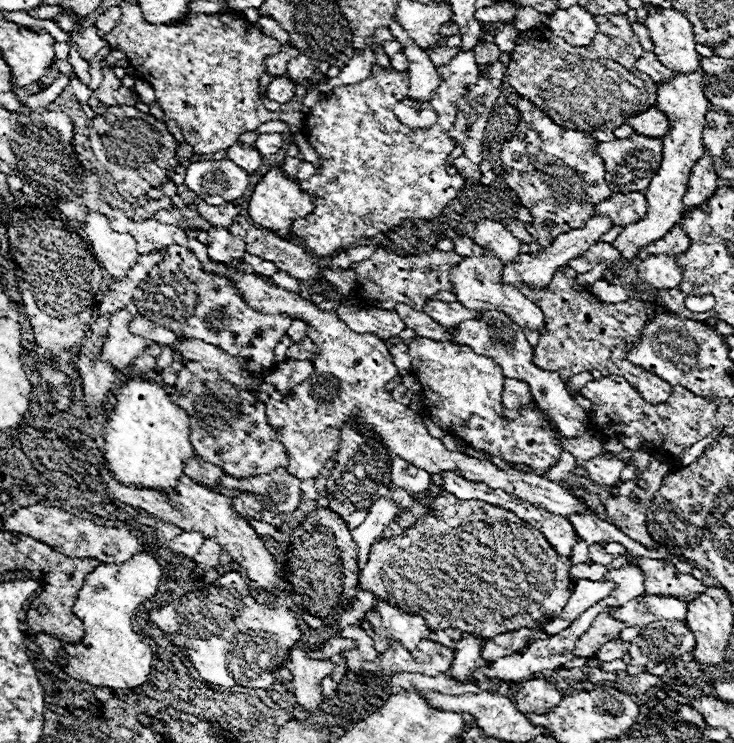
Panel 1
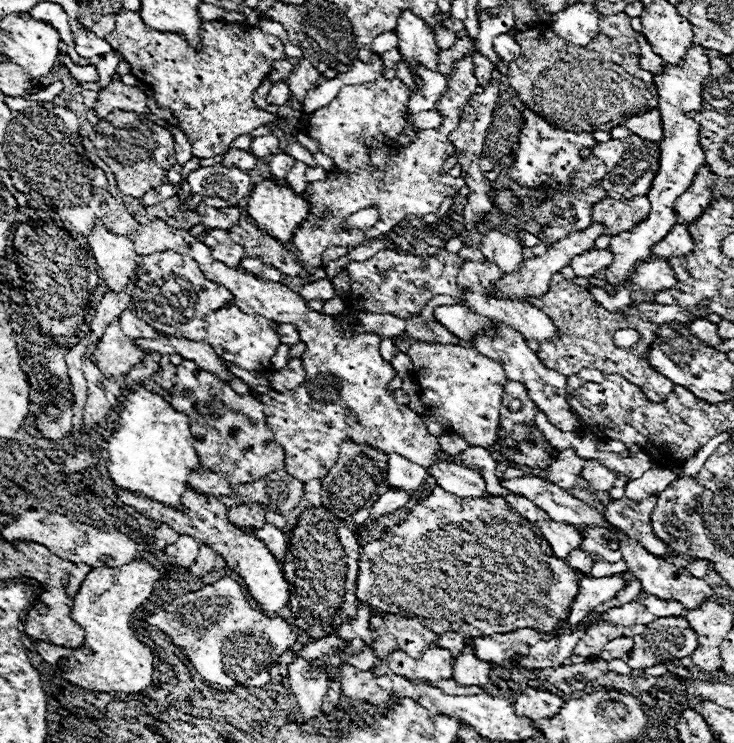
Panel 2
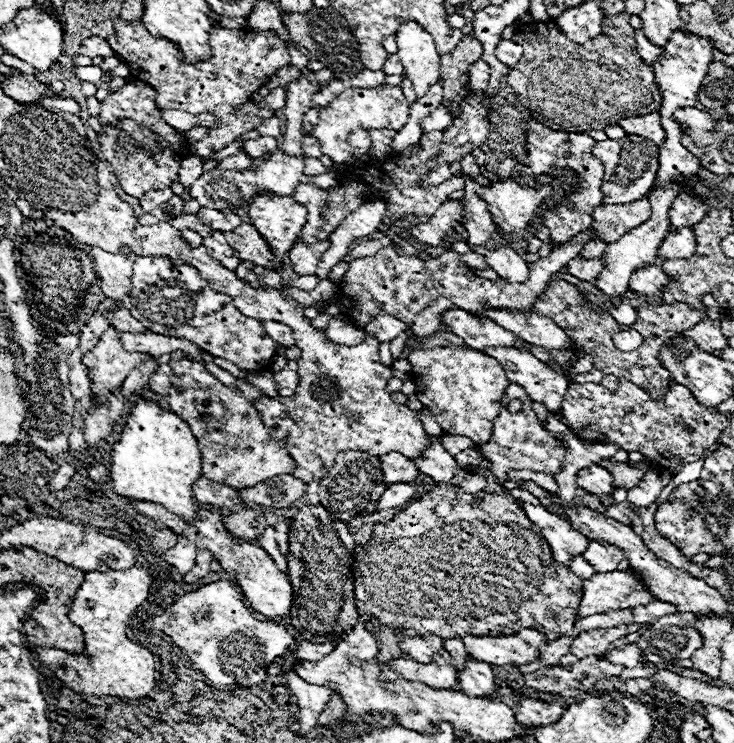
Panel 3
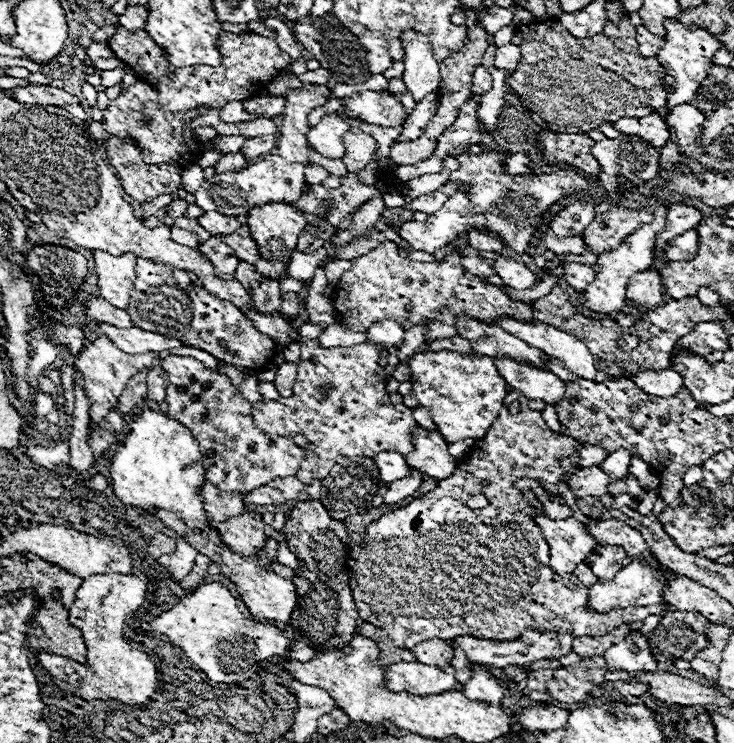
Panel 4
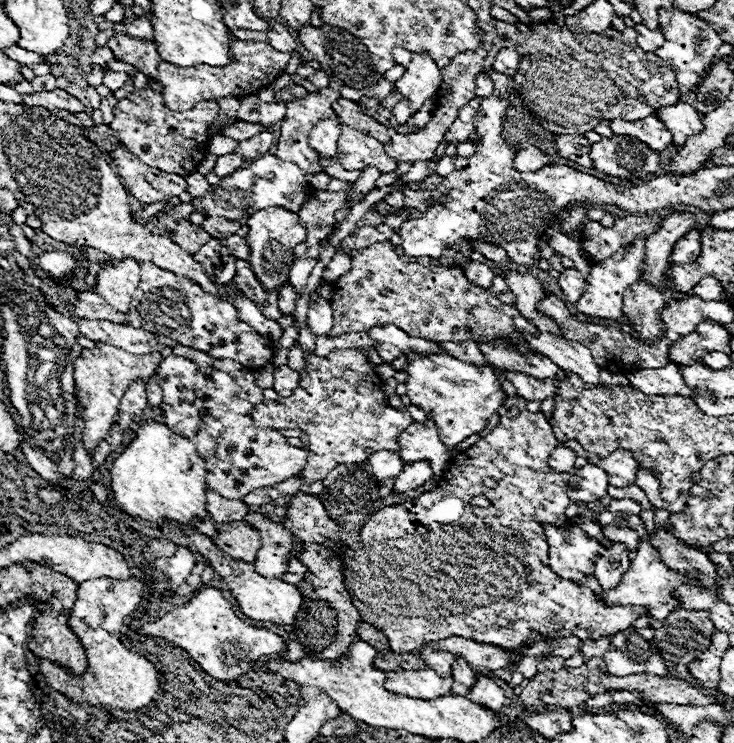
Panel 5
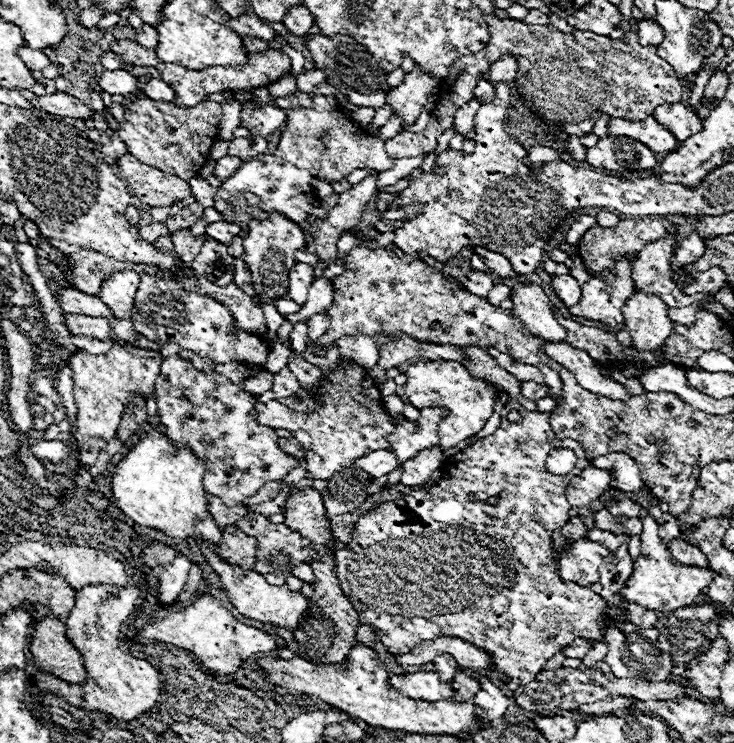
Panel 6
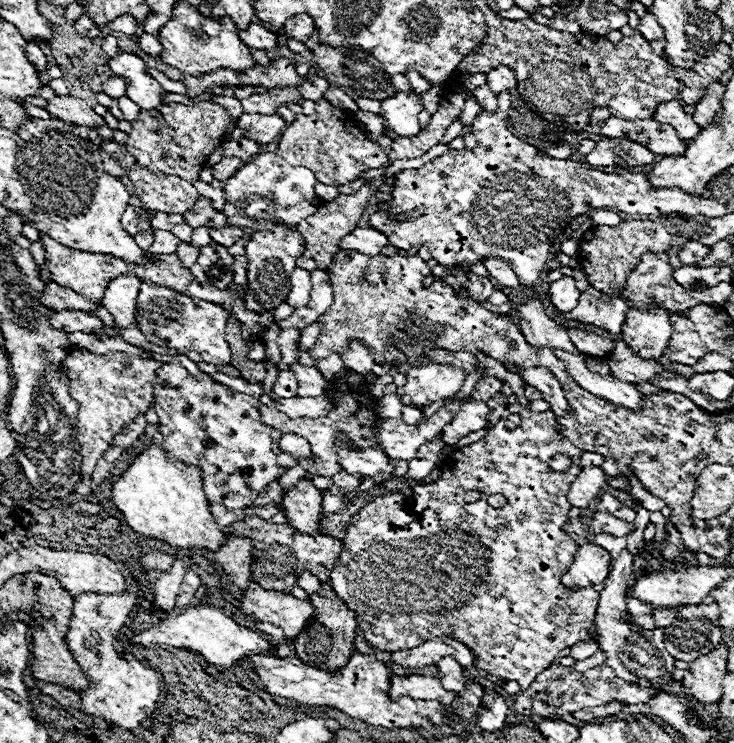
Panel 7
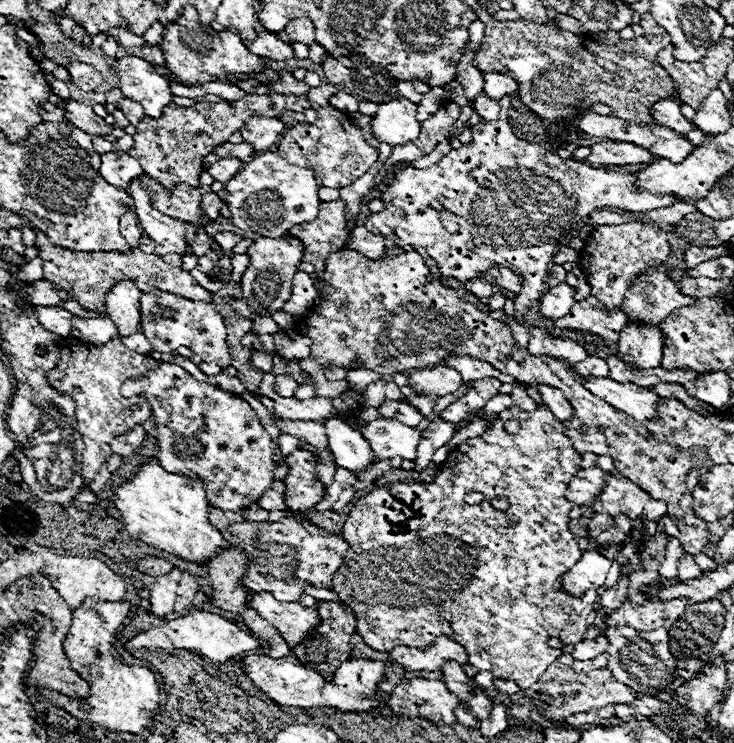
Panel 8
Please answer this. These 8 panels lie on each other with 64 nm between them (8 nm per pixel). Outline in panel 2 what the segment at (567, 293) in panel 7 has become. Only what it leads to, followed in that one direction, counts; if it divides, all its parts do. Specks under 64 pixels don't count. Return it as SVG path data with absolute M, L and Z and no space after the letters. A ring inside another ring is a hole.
M590 250L588 254L580 254L580 258L572 258L570 266L576 276L594 276L602 268L608 268L610 262L612 262L612 252Z

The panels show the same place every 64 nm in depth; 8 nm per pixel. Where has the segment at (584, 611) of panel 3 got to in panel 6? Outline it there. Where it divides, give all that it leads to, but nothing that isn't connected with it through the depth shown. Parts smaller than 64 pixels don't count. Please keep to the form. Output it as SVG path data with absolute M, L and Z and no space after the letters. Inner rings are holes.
M648 514L642 518L642 524L644 524L644 530L642 530L642 538L640 538L642 540L640 556L634 560L632 578L628 578L628 584L624 584L624 590L620 590L618 596L624 602L634 602L648 610L654 610L656 614L668 616L676 608L690 606L694 602L694 598L700 596L700 592L706 592L706 588L714 580L716 572L706 570L706 568L696 568L696 566L674 566L668 560L666 546L662 544L662 540L658 536L656 520Z

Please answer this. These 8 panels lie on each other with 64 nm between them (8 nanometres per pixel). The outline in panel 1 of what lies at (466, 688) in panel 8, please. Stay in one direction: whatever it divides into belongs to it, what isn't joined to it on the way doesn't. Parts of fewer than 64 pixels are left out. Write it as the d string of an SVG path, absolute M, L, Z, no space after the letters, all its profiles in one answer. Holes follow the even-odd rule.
M376 598L376 610L380 612L382 624L388 630L388 634L400 640L400 644L406 650L414 650L422 638L428 638L428 626L422 616L402 612L400 608L390 606L388 602L378 598Z

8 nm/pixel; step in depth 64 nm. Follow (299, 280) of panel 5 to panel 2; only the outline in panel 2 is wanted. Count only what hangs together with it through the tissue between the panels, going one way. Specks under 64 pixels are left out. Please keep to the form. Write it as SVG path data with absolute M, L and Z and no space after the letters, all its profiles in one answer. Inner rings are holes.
M380 76L378 80L366 82L366 84L360 84L360 86L344 86L328 106L322 106L322 108L312 112L306 134L318 142L322 154L328 154L334 160L334 168L328 170L328 176L324 180L310 182L306 186L306 194L308 194L310 206L312 206L312 210L310 210L312 214L294 230L292 239L294 250L298 252L298 258L306 268L320 266L322 264L322 254L328 246L354 246L354 244L362 244L364 240L372 238L372 230L364 232L364 230L358 230L358 228L352 228L352 230L342 228L342 222L348 216L352 216L354 212L358 212L362 208L368 208L368 206L376 206L380 210L377 229L382 234L387 234L406 216L424 218L426 214L438 212L444 198L454 196L464 186L462 176L454 178L454 176L442 172L444 162L454 152L454 146L452 146L452 142L448 140L448 134L442 128L418 130L412 144L408 144L408 146L398 146L396 144L396 138L406 128L406 120L400 114L400 110L404 110L406 106L408 106L408 88L406 88L406 84L400 78L388 80L388 78ZM374 138L382 140L380 148L372 146ZM326 210L330 212L330 218L322 220L322 214Z

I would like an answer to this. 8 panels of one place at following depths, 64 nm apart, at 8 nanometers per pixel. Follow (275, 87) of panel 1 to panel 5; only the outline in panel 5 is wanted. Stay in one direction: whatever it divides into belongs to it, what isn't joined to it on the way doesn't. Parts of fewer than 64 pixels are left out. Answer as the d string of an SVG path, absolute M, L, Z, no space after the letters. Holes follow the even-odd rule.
M254 94L240 98L238 118L244 122L260 122L264 126L274 126L276 122L284 120L284 114L286 114L284 102L262 102Z

